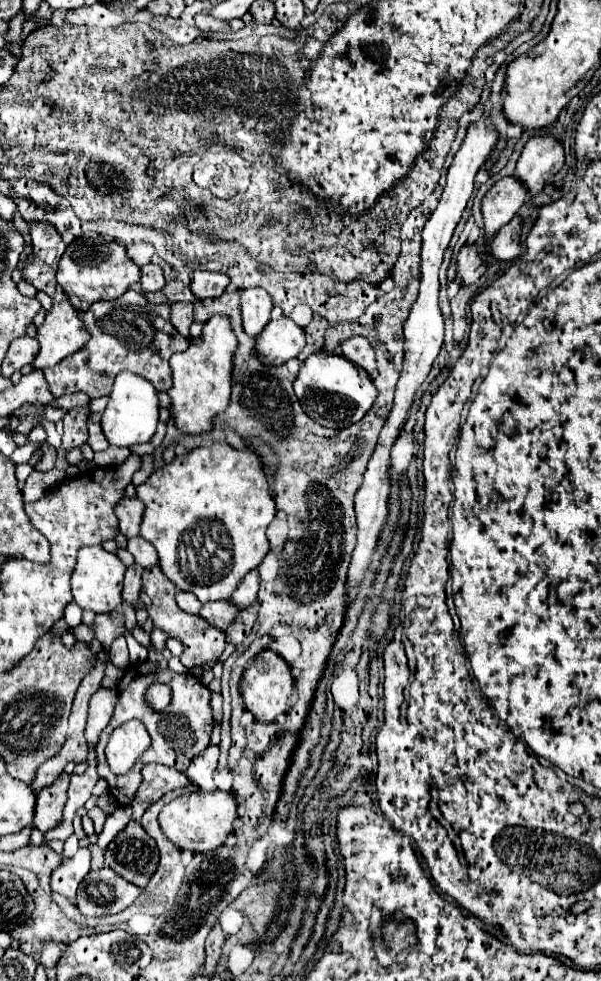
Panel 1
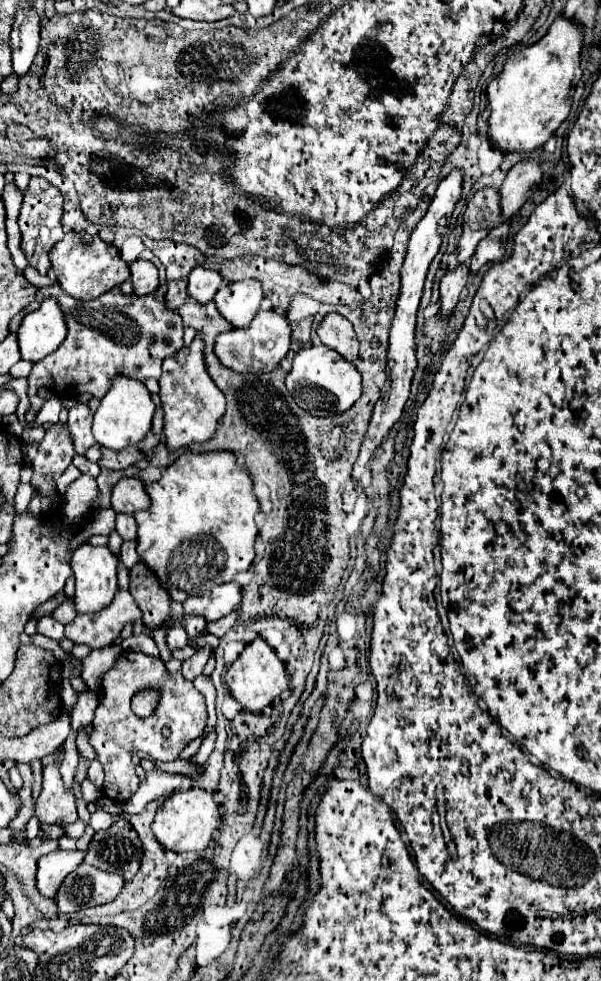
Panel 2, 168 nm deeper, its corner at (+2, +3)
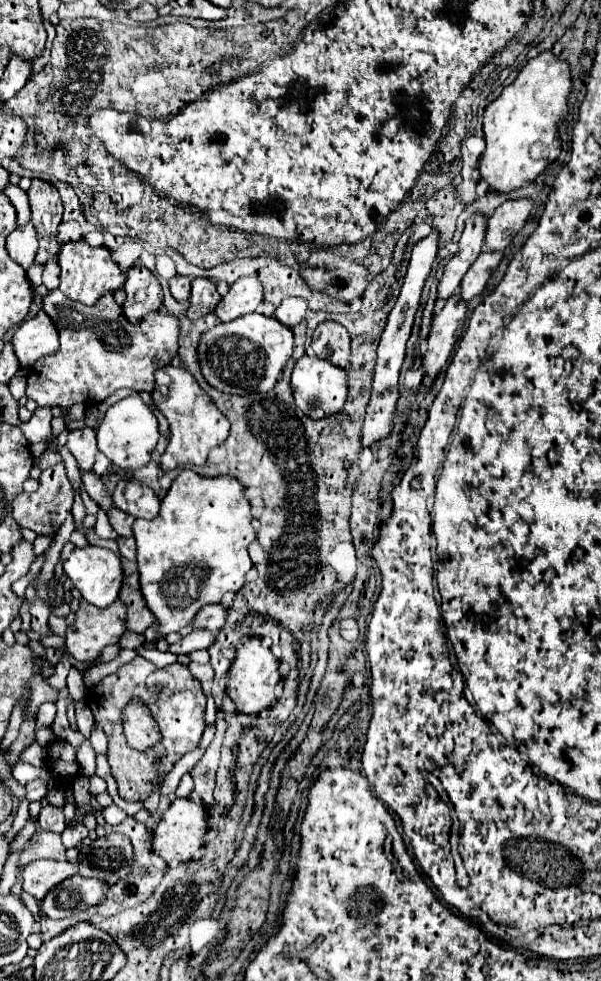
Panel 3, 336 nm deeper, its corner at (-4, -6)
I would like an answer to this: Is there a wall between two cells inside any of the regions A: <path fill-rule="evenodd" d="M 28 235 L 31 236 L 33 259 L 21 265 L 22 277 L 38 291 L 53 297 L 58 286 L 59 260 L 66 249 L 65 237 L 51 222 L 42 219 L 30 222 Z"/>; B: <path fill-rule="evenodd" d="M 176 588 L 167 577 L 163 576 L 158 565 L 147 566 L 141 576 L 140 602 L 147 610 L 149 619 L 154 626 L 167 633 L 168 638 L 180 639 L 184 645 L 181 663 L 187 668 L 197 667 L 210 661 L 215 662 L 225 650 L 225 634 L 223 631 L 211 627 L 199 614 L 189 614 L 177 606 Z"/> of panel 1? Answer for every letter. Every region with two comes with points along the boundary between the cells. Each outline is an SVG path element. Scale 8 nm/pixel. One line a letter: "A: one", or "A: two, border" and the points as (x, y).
A: one
B: one

